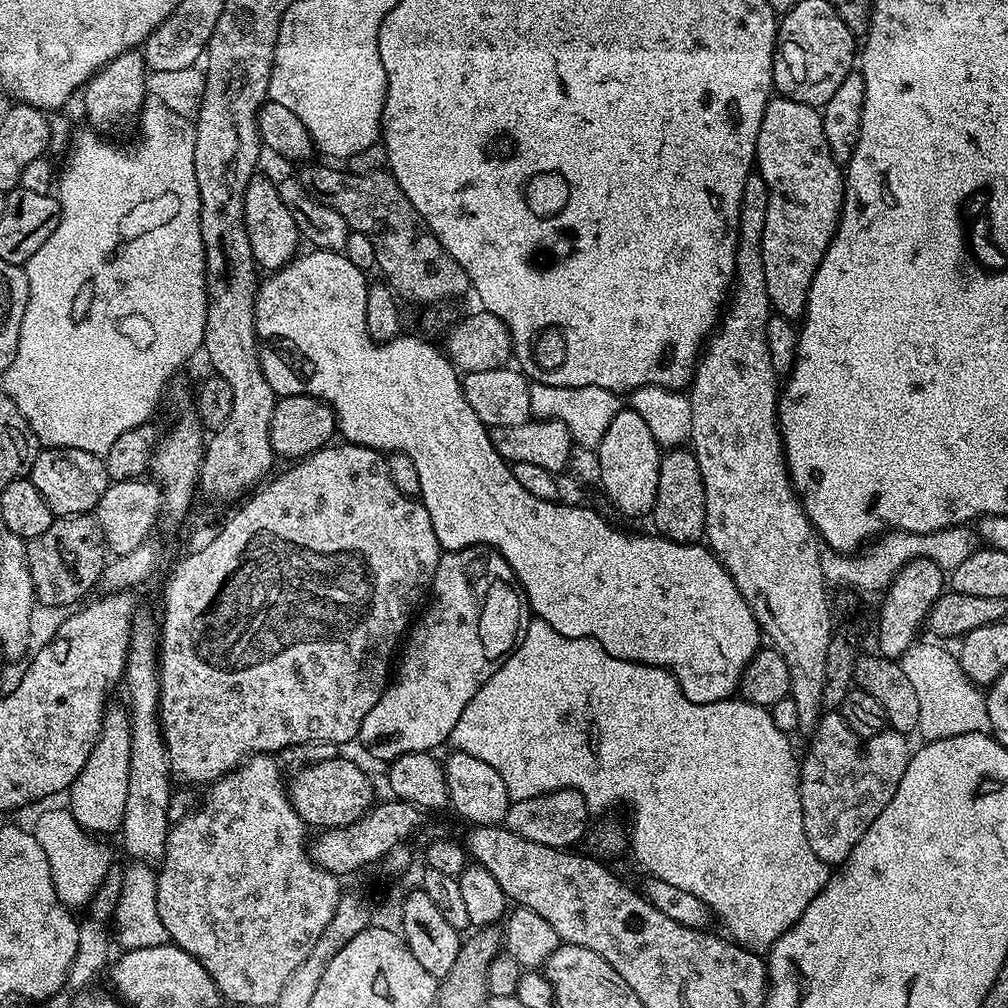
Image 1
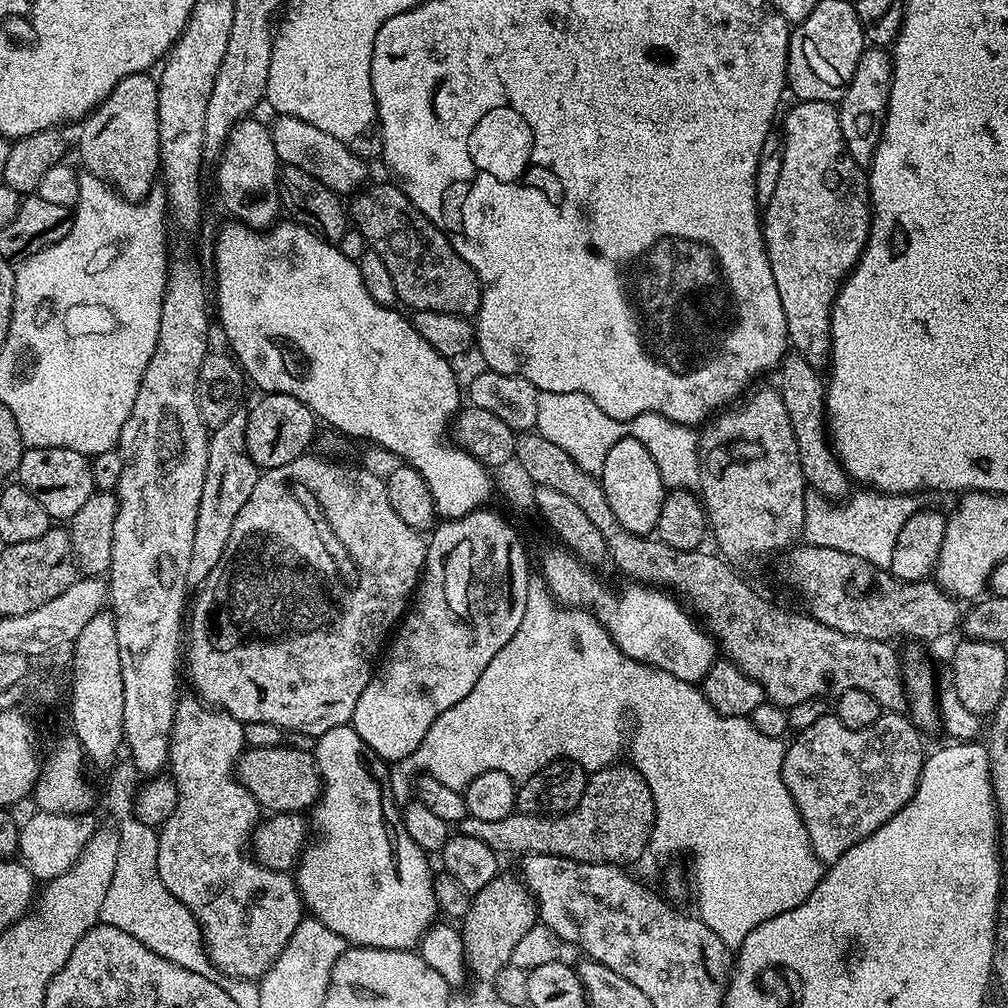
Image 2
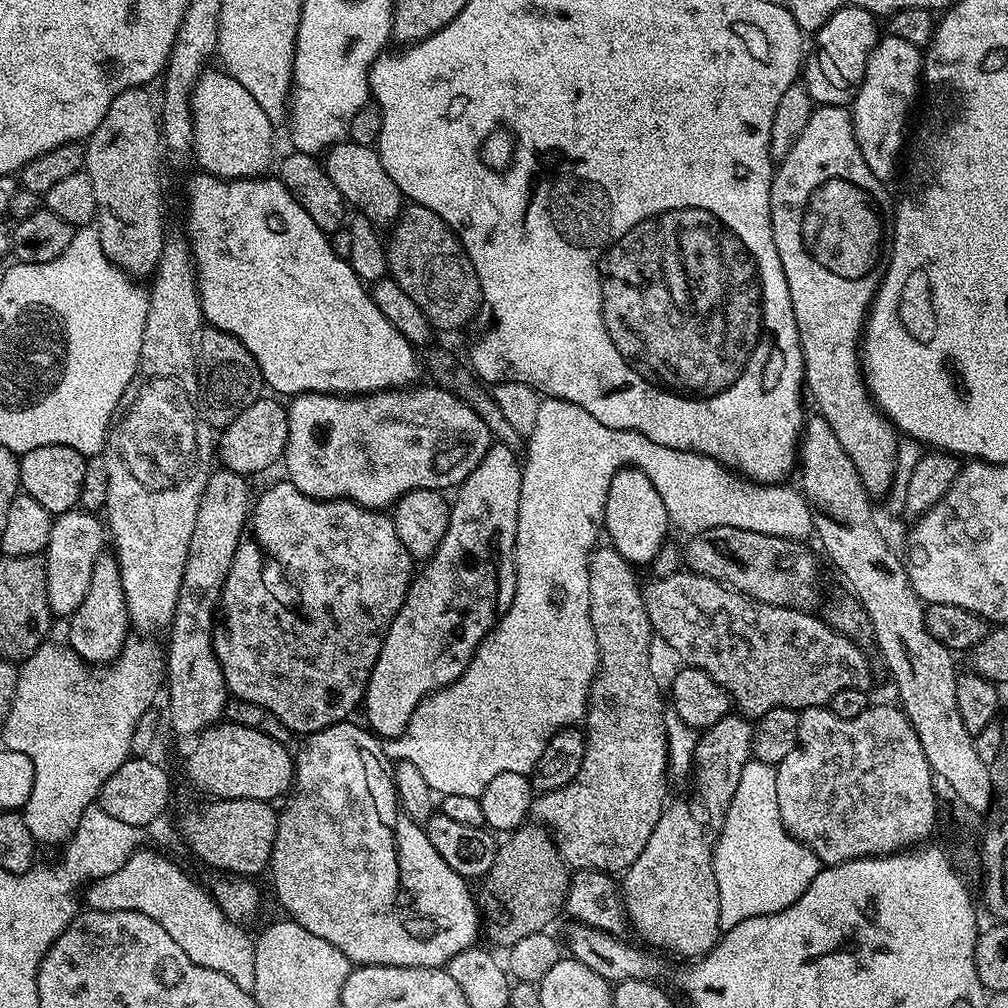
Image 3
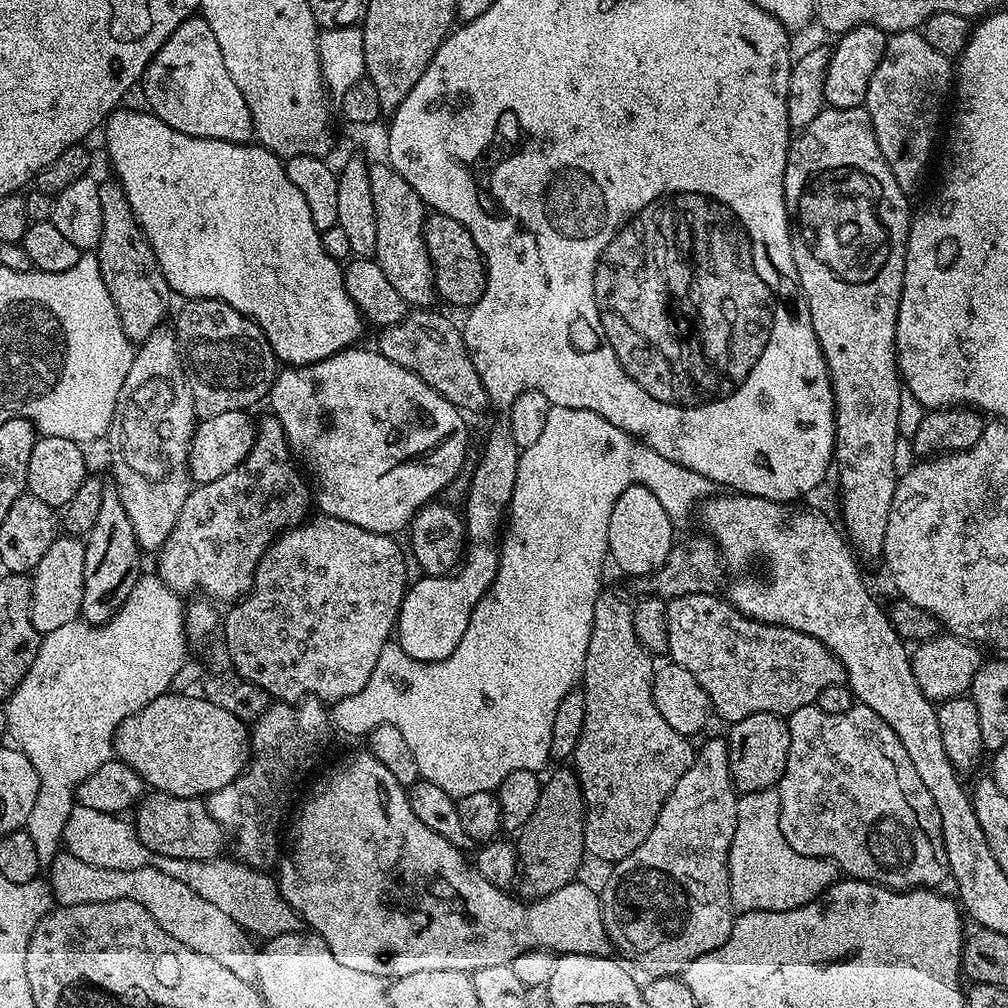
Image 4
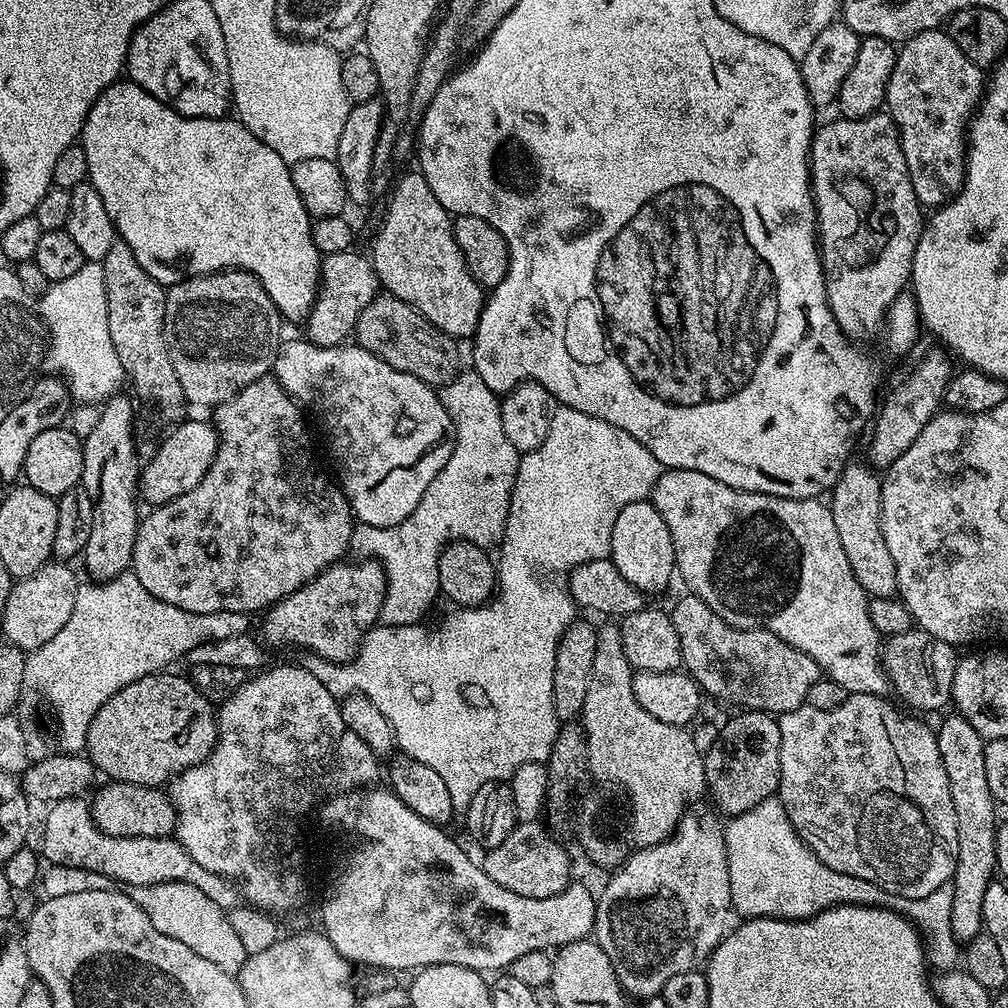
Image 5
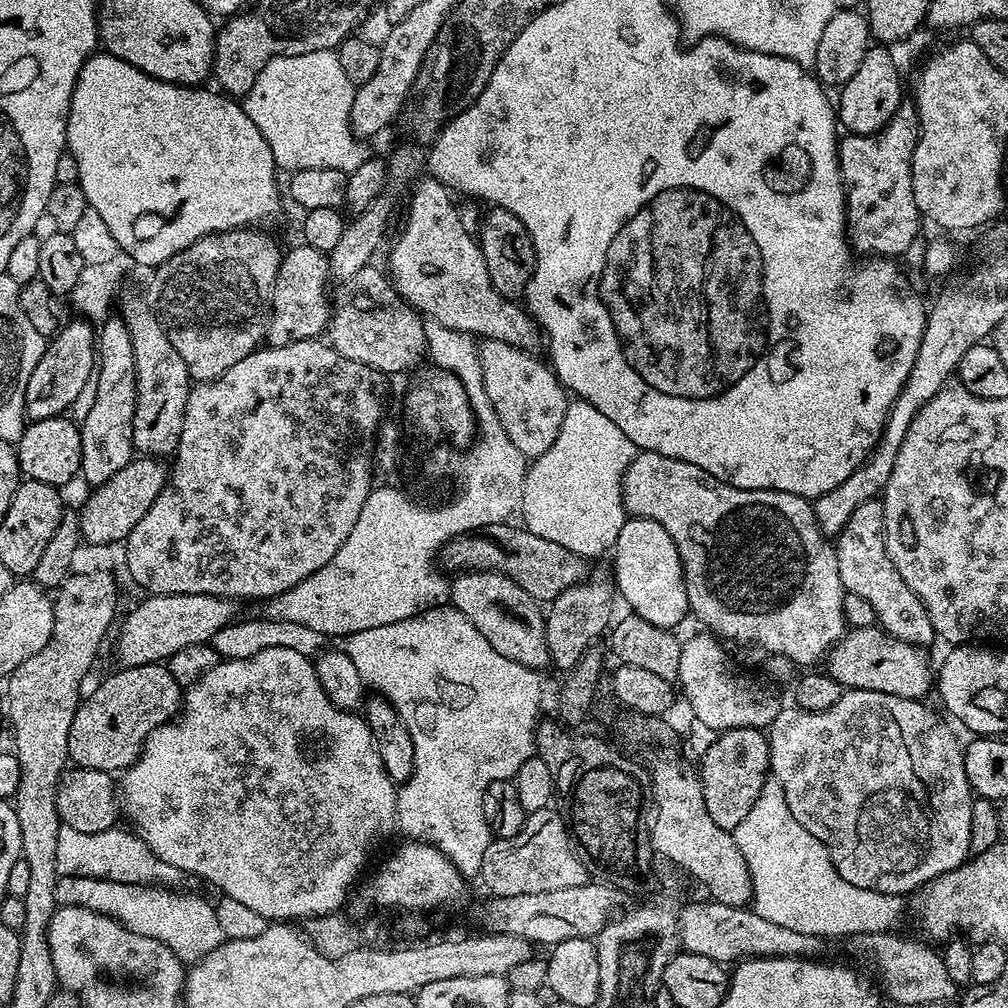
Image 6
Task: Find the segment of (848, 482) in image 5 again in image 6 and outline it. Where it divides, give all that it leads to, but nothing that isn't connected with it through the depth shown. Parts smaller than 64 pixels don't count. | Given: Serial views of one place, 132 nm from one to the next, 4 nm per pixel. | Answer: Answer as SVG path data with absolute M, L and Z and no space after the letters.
M879 499L867 500L850 514L850 520L835 537L838 574L845 592L859 594L874 606L876 623L894 638L917 646L928 646L934 640L930 616L914 590L902 582L902 574L894 566L884 541L884 506Z

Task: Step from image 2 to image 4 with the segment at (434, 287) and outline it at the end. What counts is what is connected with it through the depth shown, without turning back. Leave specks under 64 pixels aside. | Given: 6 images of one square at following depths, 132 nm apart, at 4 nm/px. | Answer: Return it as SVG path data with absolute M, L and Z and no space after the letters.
M432 212L424 217L424 241L430 254L439 299L444 299L448 304L457 304L463 310L471 309L482 298L488 271L484 268L483 254L478 246L474 246L474 238L470 238L470 230L446 214Z

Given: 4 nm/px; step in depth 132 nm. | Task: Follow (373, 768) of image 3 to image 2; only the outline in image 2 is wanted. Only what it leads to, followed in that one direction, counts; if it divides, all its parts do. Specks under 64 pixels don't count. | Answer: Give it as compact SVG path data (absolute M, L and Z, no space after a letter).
M351 723L334 726L334 730L326 730L326 734L316 737L314 755L316 765L320 767L322 781L320 799L316 801L310 812L310 824L314 829L314 839L301 852L300 859L294 869L296 889L300 891L300 898L304 901L305 909L312 918L326 926L327 929L334 931L335 934L340 935L349 945L357 948L381 948L382 950L402 950L403 952L415 949L421 938L438 920L438 907L434 894L436 882L434 872L428 869L429 853L421 850L418 842L414 842L414 838L410 838L410 834L404 826L401 809L392 794L389 765L376 756L374 750L370 750L370 746L366 746L366 742L362 742L362 738L358 738L358 730L354 730Z

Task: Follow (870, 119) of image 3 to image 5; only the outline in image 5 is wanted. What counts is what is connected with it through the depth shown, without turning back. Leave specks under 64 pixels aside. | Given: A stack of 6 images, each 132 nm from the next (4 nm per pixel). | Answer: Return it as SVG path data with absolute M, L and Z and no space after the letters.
M935 28L934 30L926 30L922 34L918 34L914 38L903 41L899 45L896 61L894 62L894 70L890 74L890 82L886 86L886 98L884 103L886 111L891 116L892 121L896 124L896 129L900 135L902 142L902 154L906 158L906 166L910 174L910 182L914 186L914 194L920 199L921 205L927 206L929 209L935 210L948 203L961 188L964 187L964 174L966 171L966 129L973 119L974 113L982 103L982 97L986 91L986 72L985 69L974 66L974 62L970 62L970 58L966 58L966 54L962 54L962 50L958 50L958 46L954 46L954 42L948 37L947 31Z

